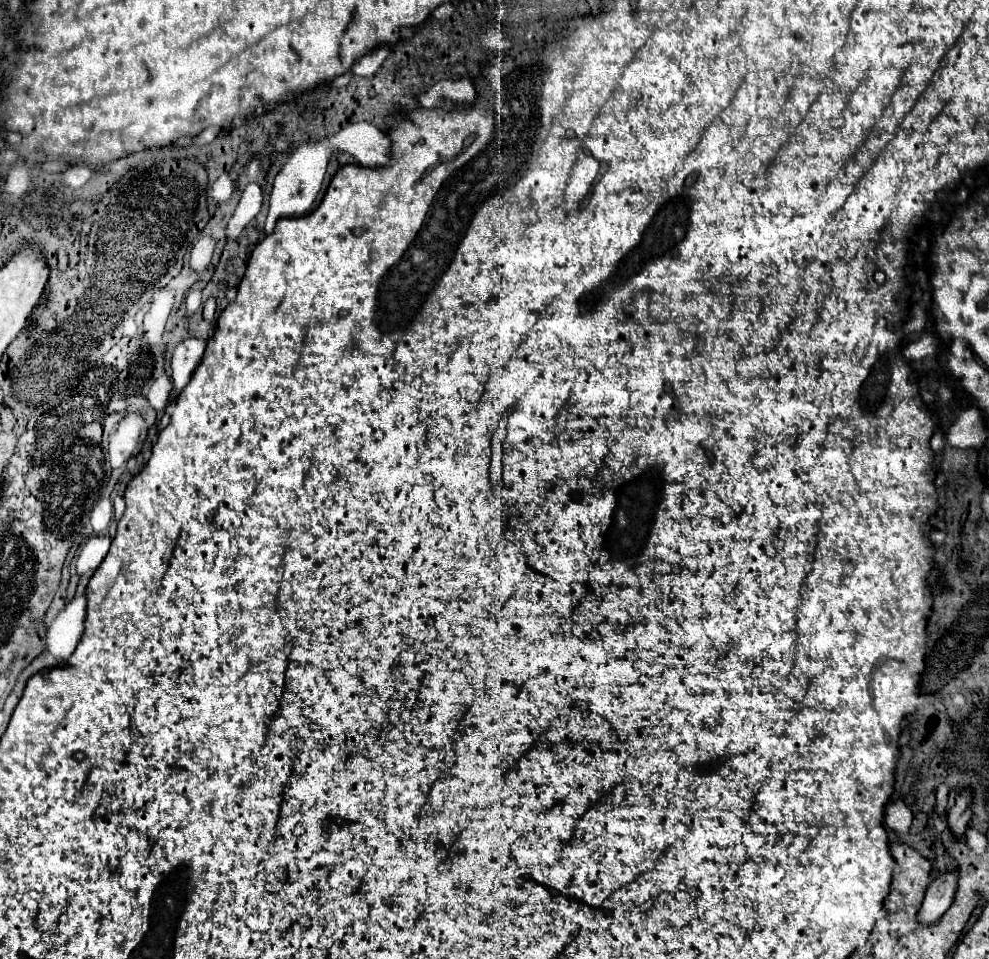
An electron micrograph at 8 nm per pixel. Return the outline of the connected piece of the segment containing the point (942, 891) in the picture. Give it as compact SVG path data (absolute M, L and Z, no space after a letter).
M943 873L927 887L923 905L917 913L917 921L923 925L933 925L951 907L953 895L957 891L957 873Z

